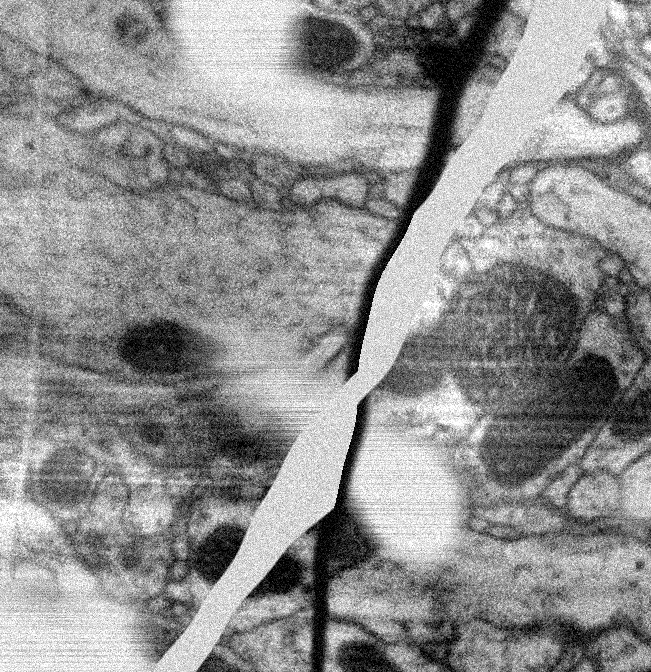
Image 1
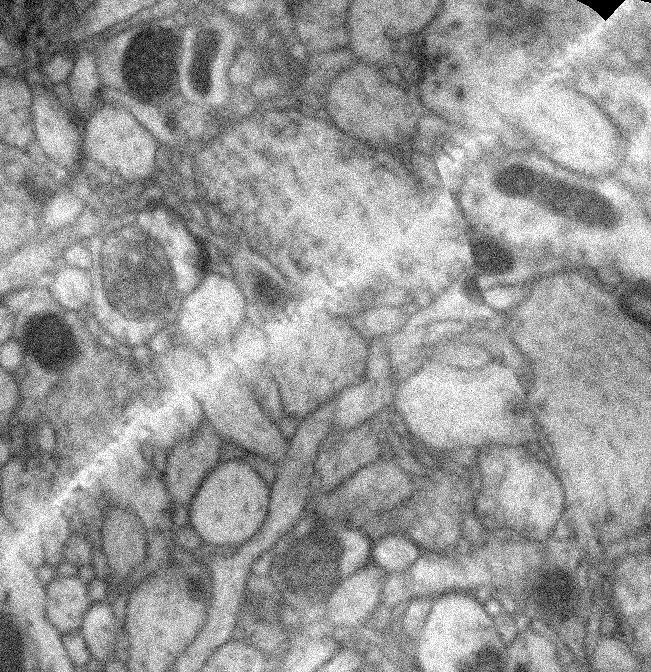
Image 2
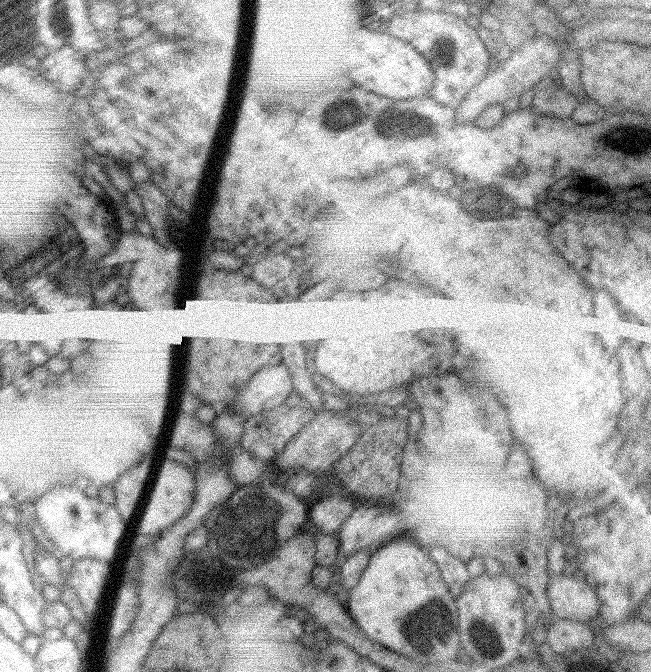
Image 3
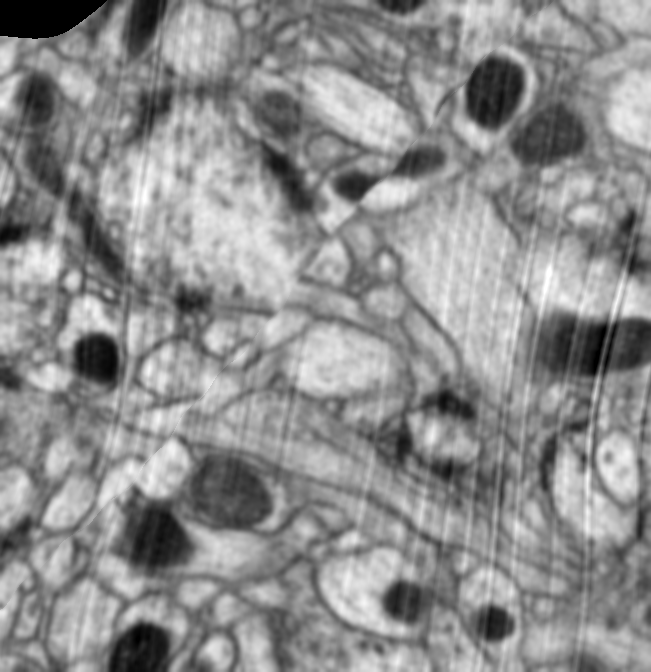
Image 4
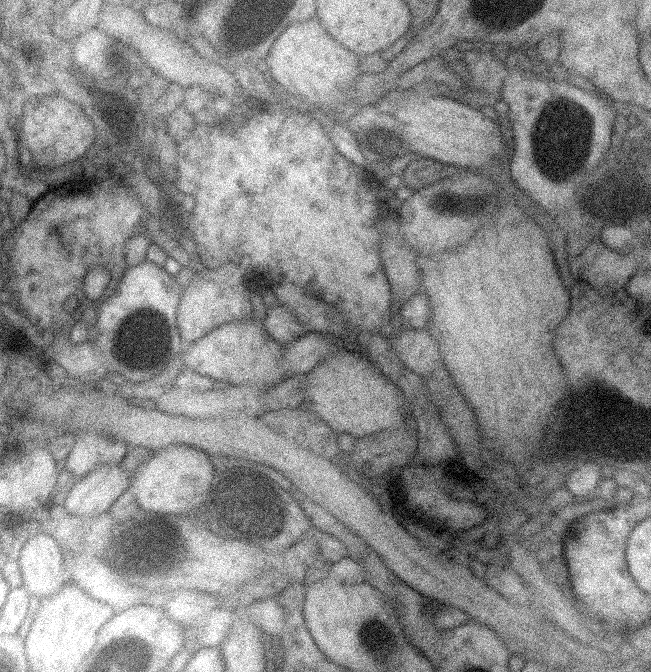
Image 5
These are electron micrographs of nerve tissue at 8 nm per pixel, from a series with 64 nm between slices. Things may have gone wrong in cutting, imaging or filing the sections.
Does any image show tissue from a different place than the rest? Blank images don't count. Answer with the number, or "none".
1

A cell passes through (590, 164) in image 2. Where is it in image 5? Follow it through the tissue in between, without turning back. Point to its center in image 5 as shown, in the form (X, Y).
(444, 130)

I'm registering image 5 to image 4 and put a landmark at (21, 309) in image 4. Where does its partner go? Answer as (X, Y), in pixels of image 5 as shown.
(74, 273)

